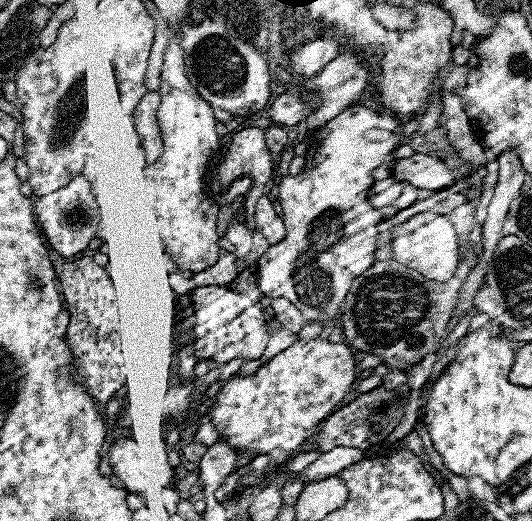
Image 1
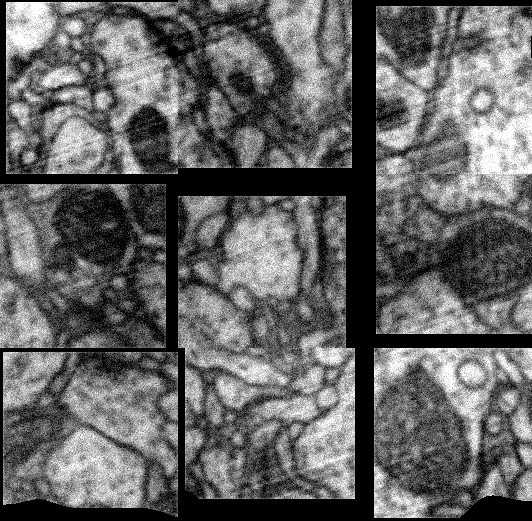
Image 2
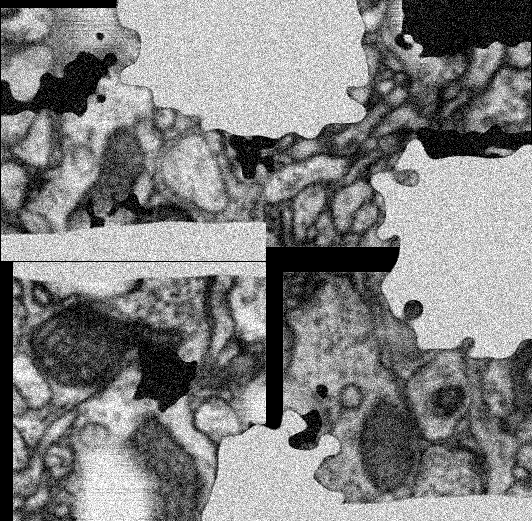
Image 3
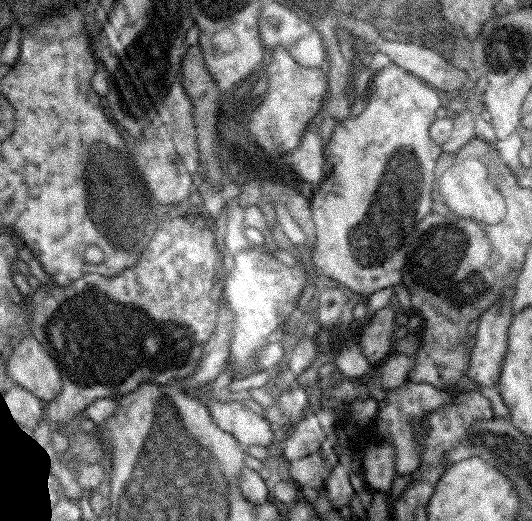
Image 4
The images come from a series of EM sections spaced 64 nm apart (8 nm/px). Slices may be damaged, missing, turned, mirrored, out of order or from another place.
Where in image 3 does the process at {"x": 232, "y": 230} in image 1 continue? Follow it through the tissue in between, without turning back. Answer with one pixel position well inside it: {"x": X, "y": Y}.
{"x": 9, "y": 179}

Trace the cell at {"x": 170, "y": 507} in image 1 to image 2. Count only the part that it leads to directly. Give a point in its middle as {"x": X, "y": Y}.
{"x": 308, "y": 385}

